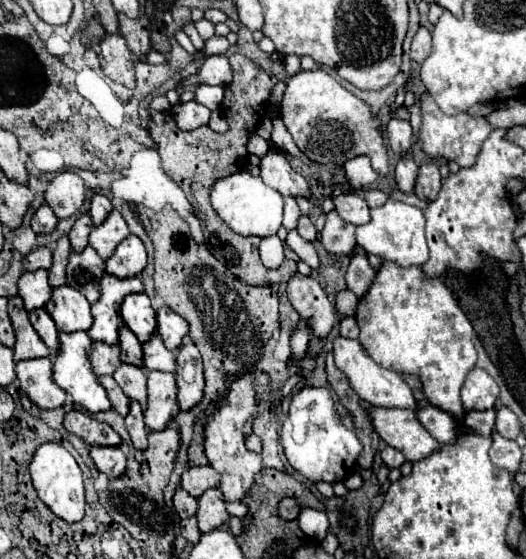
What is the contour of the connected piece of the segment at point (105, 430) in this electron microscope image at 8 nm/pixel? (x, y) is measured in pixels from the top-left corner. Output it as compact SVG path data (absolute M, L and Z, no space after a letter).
M68 411L64 417L64 427L82 437L88 445L120 445L120 435L106 423L96 421L94 417L82 413L82 411Z

